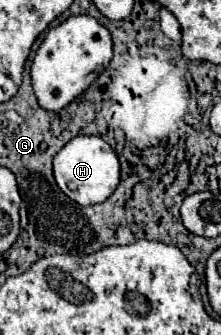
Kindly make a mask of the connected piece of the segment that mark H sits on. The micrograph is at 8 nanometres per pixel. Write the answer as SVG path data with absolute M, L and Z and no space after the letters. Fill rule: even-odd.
M75 136L53 158L55 180L63 194L81 206L105 202L119 184L119 160L115 150L101 136Z

